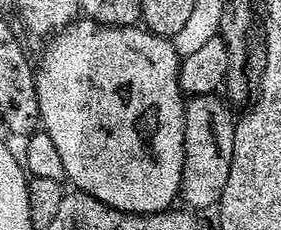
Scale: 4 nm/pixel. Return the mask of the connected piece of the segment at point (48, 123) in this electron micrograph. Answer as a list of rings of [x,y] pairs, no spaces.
[[[83,16],[77,17],[64,29],[56,31],[47,39],[44,51],[40,54],[40,63],[34,66],[36,77],[36,90],[38,108],[40,109],[39,125],[48,133],[50,140],[58,147],[58,153],[62,159],[64,178],[75,189],[94,196],[94,200],[102,200],[115,210],[121,210],[127,214],[157,214],[169,209],[172,201],[177,201],[182,180],[182,168],[184,167],[184,104],[185,95],[180,89],[178,72],[180,71],[180,55],[172,47],[171,41],[160,37],[159,34],[151,34],[148,29],[135,26],[103,26],[97,22],[91,22]]]

